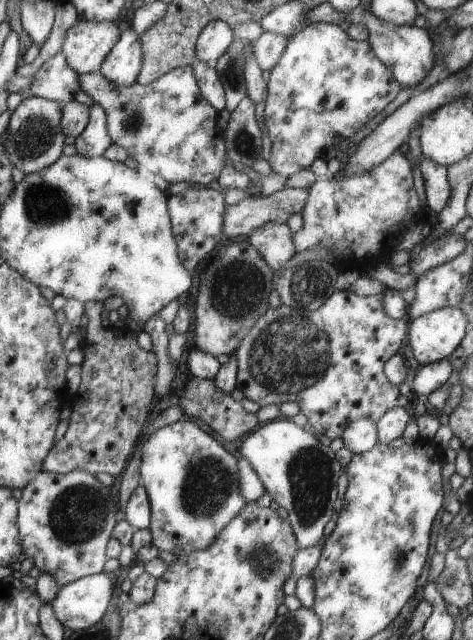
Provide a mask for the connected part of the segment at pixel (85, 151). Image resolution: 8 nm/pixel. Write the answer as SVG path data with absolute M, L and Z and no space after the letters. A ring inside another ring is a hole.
M94 102L89 108L88 126L76 138L77 155L103 157L112 143L107 131L106 111Z

